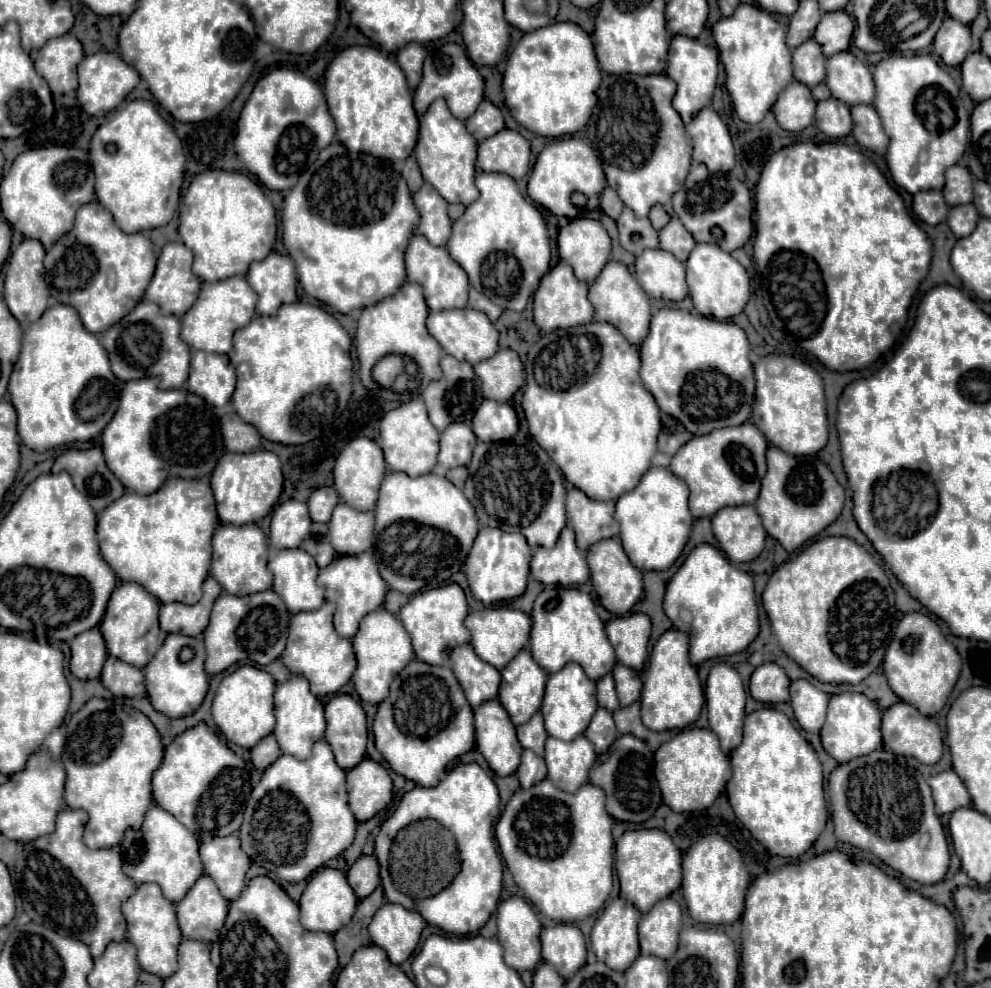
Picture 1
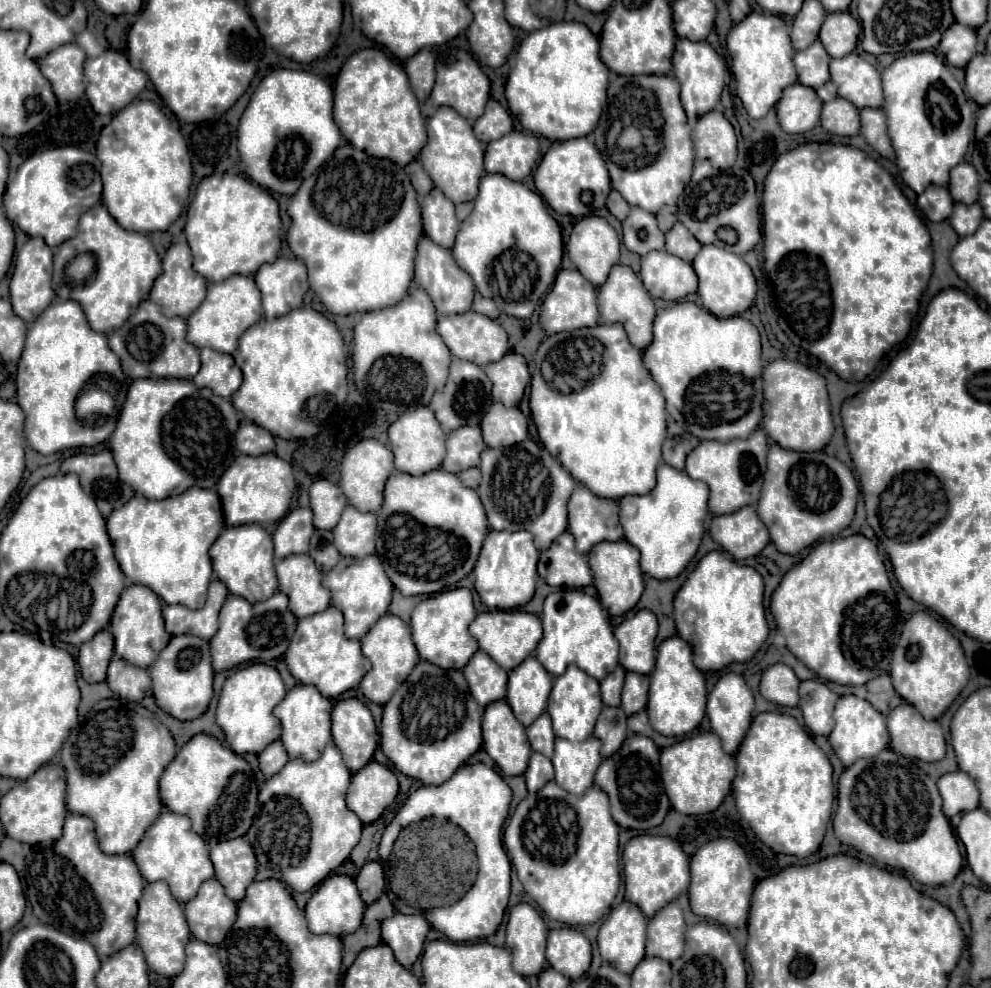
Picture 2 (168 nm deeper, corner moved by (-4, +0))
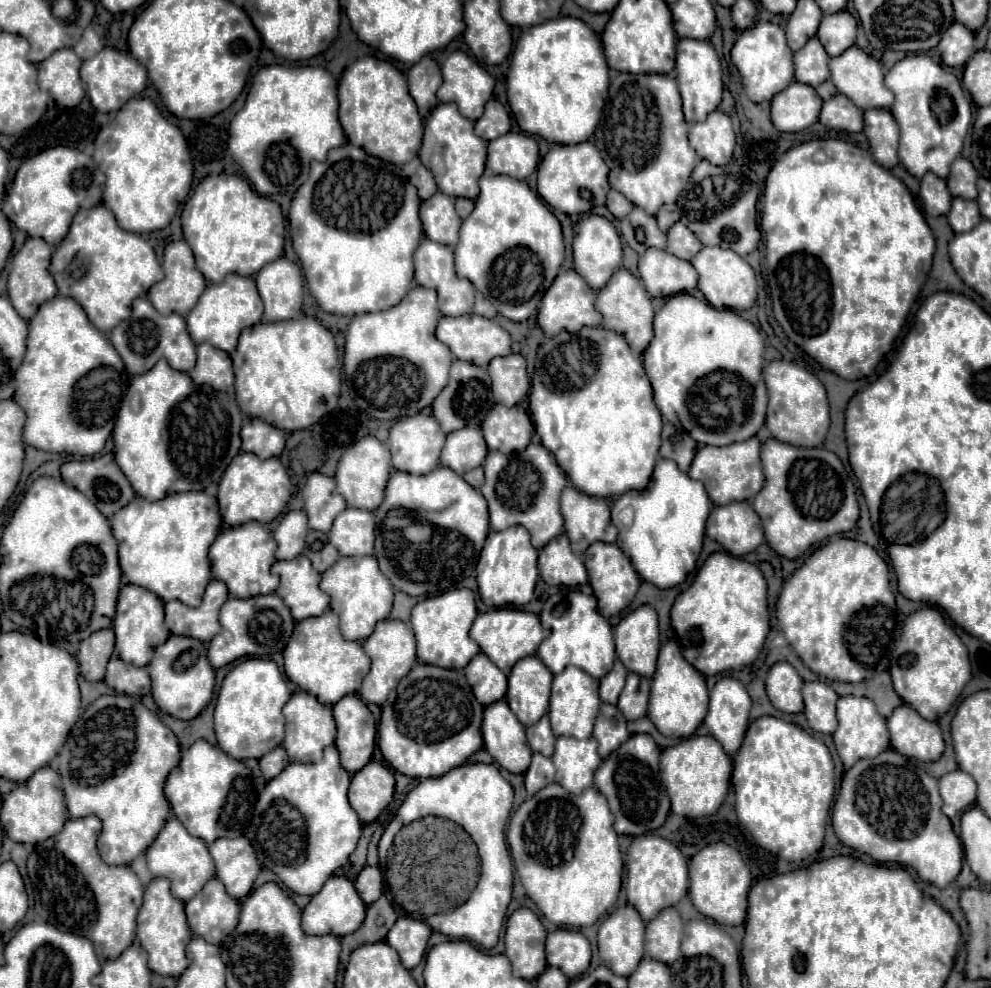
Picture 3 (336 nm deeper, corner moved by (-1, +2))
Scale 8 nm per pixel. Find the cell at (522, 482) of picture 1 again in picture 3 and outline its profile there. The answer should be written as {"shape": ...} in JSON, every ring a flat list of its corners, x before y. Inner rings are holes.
{"shape":[[529,444,527,450,523,450,523,452,511,452,511,454,489,452,483,468,485,468,485,484,483,484,481,492,489,504,493,530,507,530,511,526,521,524,529,530,531,544,537,550,543,548,549,540,553,540,555,536,559,536,563,532,563,516,559,512,559,496,561,496,561,490,567,486,567,476,555,464,555,458,551,456,551,452,547,452,547,448,543,448,541,444]]}

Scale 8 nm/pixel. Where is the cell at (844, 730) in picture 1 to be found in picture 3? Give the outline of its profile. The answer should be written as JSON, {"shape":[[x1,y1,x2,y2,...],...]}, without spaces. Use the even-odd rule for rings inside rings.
{"shape":[[843,696,837,702,837,720,839,726,833,734,835,748,845,764,845,768,851,768,861,758,879,756,879,752,889,748,889,732,885,718,877,712,875,704,869,698,857,698,857,696]]}

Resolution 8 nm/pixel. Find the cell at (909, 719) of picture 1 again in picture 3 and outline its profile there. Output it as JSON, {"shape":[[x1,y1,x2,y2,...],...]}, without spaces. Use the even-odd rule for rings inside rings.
{"shape":[[901,704,887,718,891,746,909,758,935,762,945,750,941,728,937,722,923,720,909,704]]}

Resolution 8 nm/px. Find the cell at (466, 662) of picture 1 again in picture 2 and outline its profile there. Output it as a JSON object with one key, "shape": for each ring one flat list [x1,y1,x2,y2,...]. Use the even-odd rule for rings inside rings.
{"shape":[[478,650,470,662,462,668,470,694,480,706,506,698,506,672,482,650]]}

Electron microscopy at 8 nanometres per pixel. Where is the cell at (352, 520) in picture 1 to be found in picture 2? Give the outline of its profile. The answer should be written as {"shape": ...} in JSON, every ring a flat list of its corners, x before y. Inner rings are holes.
{"shape":[[346,506,334,532,334,544,342,556,362,558,374,554,376,542,376,514,358,512,354,506]]}

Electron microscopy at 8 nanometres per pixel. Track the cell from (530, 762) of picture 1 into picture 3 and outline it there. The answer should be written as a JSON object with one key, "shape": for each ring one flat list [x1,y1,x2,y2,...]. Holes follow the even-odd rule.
{"shape":[[535,752,533,754,533,762,531,762,529,770,525,772,527,794,533,796,535,792,539,792,539,788,545,788,547,784,551,784,553,778,555,778,555,766,553,766,553,762,547,756]]}

